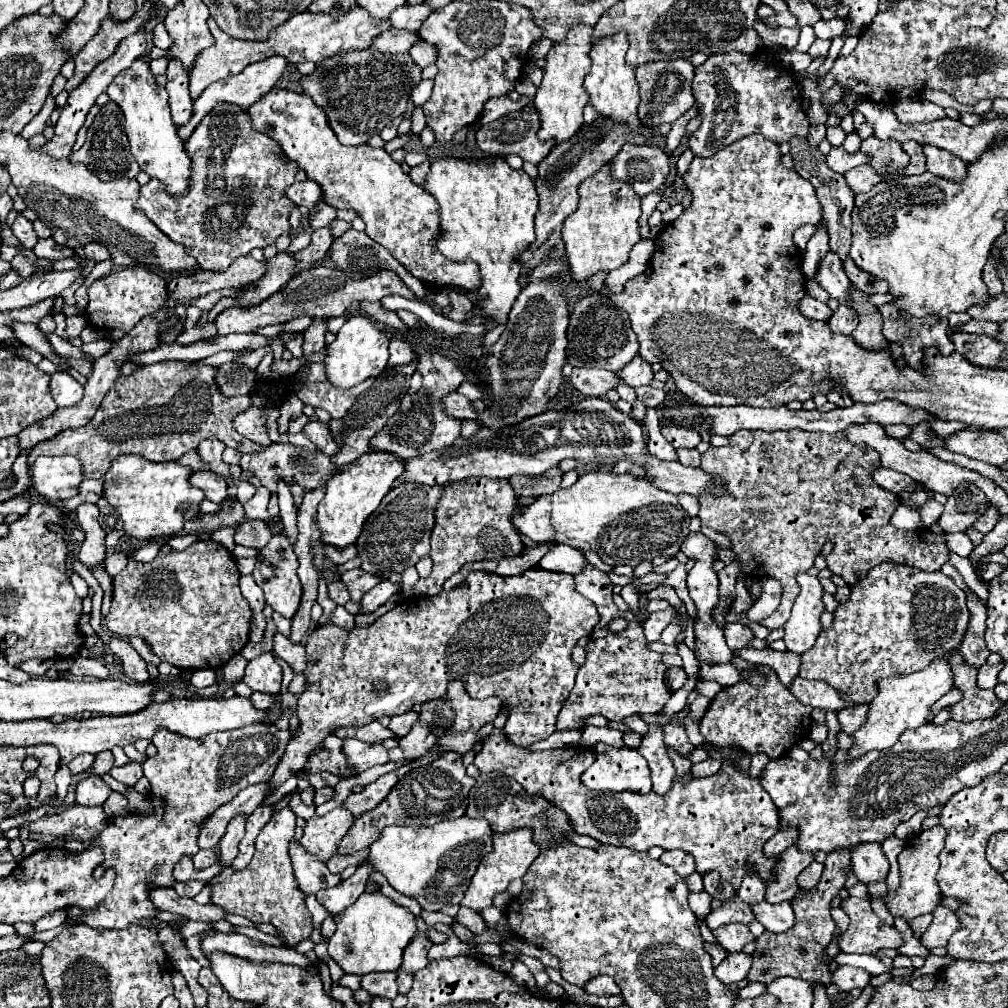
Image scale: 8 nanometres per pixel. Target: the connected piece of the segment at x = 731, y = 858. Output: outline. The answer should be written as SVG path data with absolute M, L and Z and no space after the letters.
M493 730L483 740L483 748L477 752L473 764L479 772L497 770L515 778L527 794L543 796L561 808L577 834L591 836L601 844L627 846L635 852L647 852L651 846L685 850L695 858L699 874L719 870L735 890L745 876L745 862L749 858L753 858L757 874L763 880L771 878L777 858L765 858L763 844L777 834L777 806L773 806L769 794L759 786L759 778L749 778L747 752L745 758L741 758L745 770L733 770L729 762L723 762L723 768L713 776L693 780L687 774L683 780L675 780L665 796L655 792L633 794L585 788L579 778L593 764L593 758L593 748L585 746L531 752L513 746L505 730Z

